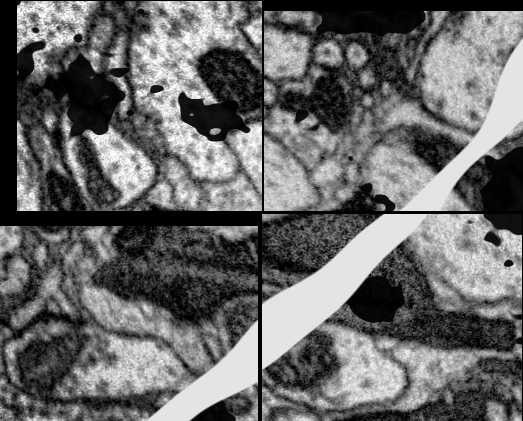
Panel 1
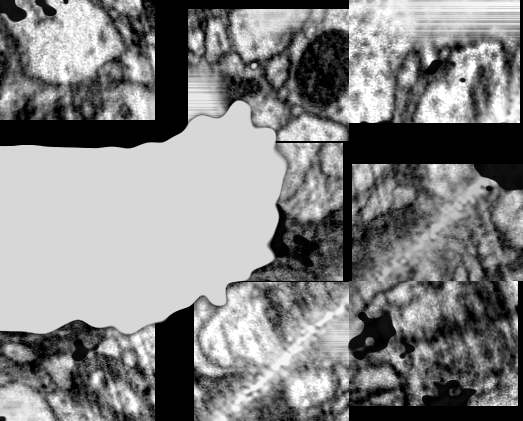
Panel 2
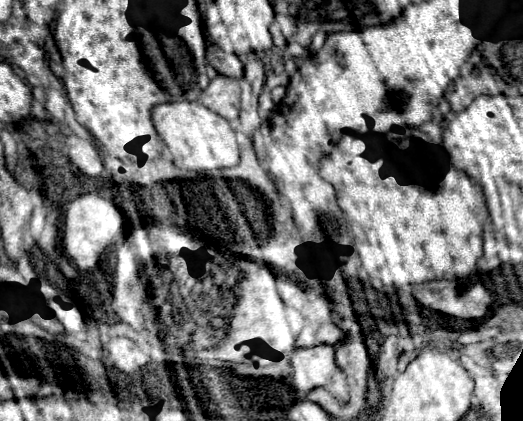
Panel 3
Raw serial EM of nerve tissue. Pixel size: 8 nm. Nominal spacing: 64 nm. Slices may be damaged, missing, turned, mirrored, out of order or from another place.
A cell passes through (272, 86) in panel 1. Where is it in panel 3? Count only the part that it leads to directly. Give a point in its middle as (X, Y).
(224, 63)

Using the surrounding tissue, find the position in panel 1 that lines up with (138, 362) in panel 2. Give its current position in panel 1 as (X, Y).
(443, 392)

